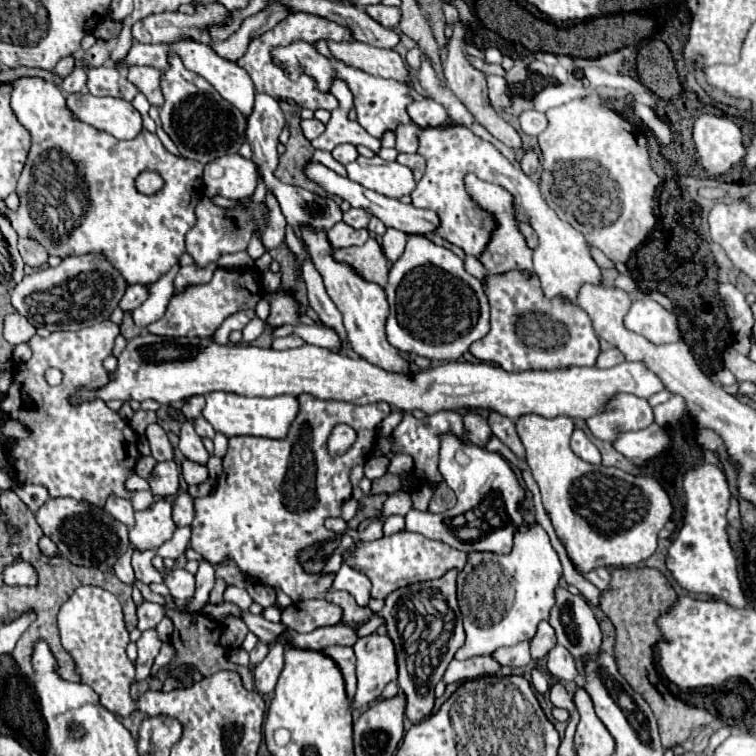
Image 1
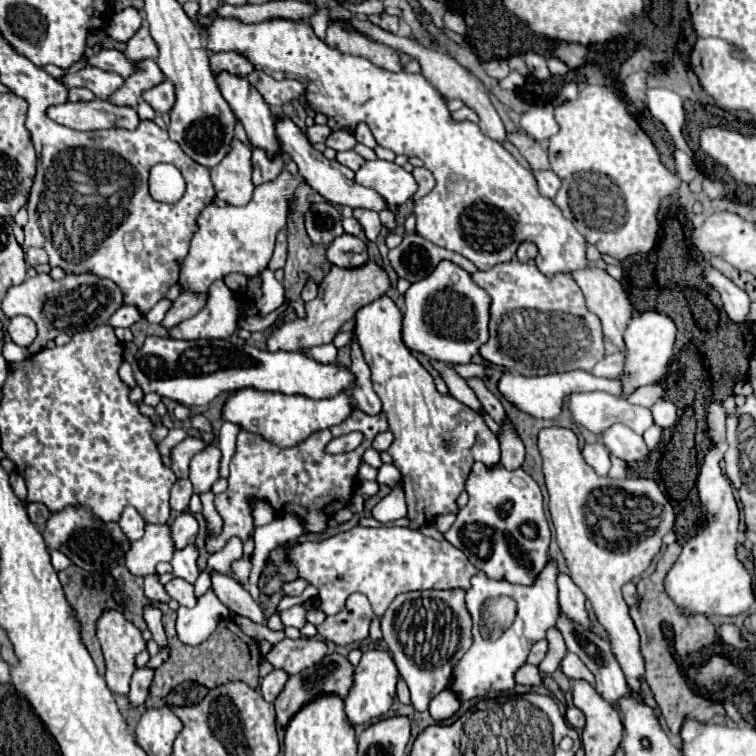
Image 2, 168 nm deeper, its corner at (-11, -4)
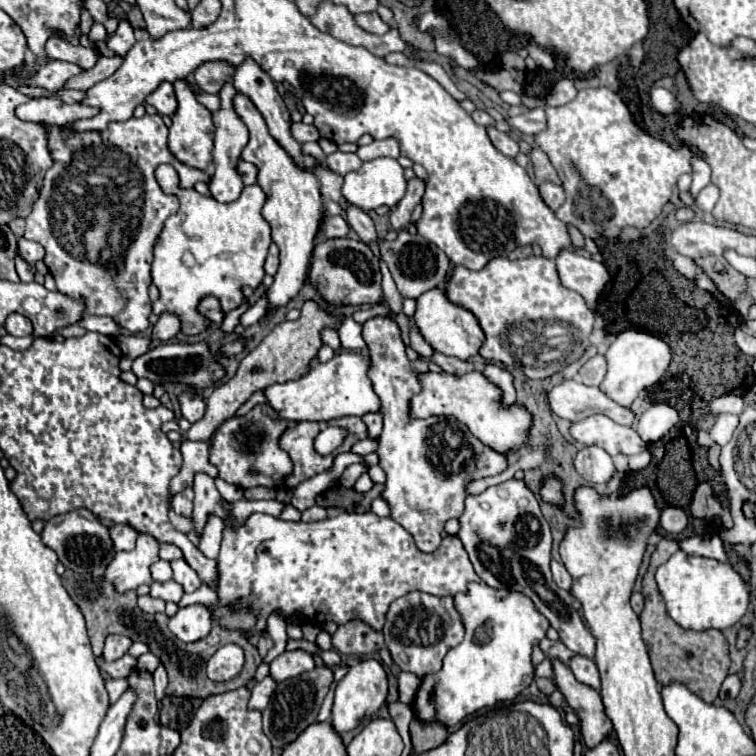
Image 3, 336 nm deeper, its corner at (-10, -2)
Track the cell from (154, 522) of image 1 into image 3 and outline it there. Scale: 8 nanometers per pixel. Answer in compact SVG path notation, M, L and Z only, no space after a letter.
M139 535L133 551L115 553L105 577L117 587L117 591L137 589L143 583L151 583L151 563L159 561L159 541L151 535Z

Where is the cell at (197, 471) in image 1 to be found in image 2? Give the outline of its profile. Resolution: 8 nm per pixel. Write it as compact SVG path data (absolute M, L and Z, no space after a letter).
M212 491L202 493L200 499L202 499L202 515L204 515L204 521L206 521L206 535L218 537L224 523L222 523L222 517L214 509L214 493Z

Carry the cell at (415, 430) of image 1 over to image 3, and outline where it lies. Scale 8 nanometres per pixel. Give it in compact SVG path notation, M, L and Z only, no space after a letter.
M377 315L367 319L363 323L363 339L369 347L369 379L373 383L373 391L381 399L381 411L385 417L383 433L379 437L379 449L377 449L379 465L387 473L383 499L387 499L391 505L391 517L415 537L417 547L425 553L431 553L439 547L443 539L441 533L445 521L453 517L461 517L461 513L465 511L463 505L467 497L465 483L471 479L501 473L507 467L507 459L497 451L491 451L491 447L487 447L481 439L475 439L475 435L467 431L467 425L459 423L457 419L447 419L447 415L427 417L427 419L411 417L411 395L419 393L421 383L411 361L407 359L405 343L401 339L401 329L393 317Z

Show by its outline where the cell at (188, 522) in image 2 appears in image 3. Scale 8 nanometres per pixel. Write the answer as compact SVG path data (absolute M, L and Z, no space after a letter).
M163 543L163 545L161 545L161 551L159 551L159 557L165 559L165 561L171 561L171 559L183 557L183 553L181 553L179 547L175 547L173 543Z

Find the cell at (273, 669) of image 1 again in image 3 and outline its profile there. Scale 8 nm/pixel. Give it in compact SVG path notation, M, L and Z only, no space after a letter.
M267 675L263 681L255 683L253 689L251 689L251 699L249 699L249 709L259 709L263 711L263 707L267 707L269 699L271 699L271 693L275 691L277 683L275 679L271 679L271 675Z

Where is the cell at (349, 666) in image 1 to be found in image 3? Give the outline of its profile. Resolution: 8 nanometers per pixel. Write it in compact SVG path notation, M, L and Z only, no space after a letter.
M321 665L315 667L313 671L307 671L303 675L297 675L295 679L287 679L277 685L267 709L263 711L263 733L271 739L273 747L285 747L287 743L295 741L297 735L317 719L317 711L331 683L333 683L333 669Z

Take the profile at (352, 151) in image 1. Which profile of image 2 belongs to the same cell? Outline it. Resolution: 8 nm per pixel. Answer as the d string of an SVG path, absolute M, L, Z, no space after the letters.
M342 151L342 153L336 153L336 161L342 163L342 165L346 165L346 167L350 167L352 171L360 169L362 163L364 163L364 159L362 159L356 151Z

